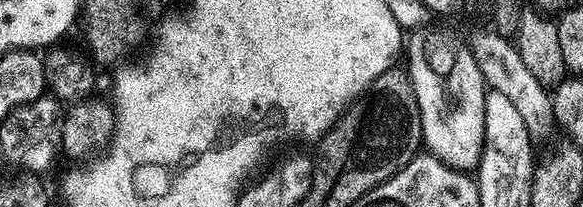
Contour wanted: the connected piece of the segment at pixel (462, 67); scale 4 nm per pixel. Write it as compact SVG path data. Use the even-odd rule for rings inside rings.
M427 28L412 32L405 47L405 59L409 61L407 72L419 103L422 142L426 150L445 165L468 172L480 164L485 143L487 86L468 46L459 45L451 36L435 30Z

